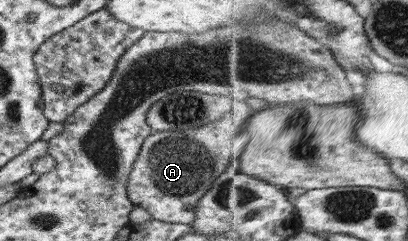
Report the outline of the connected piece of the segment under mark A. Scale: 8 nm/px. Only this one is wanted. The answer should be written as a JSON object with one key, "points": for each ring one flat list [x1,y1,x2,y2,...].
{"points":[[232,112,226,118,206,123,201,127,190,127,181,132,153,131,142,143,139,155,134,161,127,182,127,195,135,206,148,210,153,219,172,224,193,224,198,201,214,184,216,177,222,174,230,164,235,164,238,149,246,136,247,118]]}

